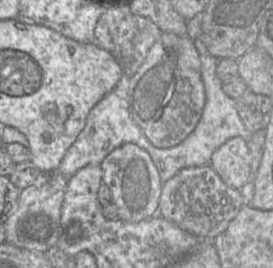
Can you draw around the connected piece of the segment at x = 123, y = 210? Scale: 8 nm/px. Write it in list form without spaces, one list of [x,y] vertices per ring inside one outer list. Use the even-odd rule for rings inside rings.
[[[125,143],[110,152],[100,166],[102,183],[111,191],[111,202],[116,205],[120,220],[136,223],[158,214],[164,184],[148,152],[134,143]]]

